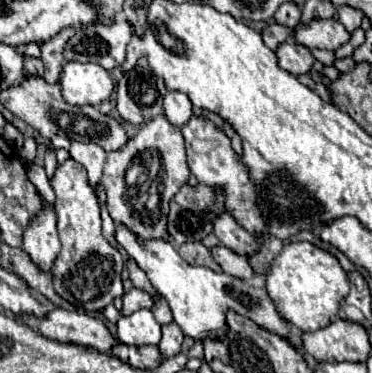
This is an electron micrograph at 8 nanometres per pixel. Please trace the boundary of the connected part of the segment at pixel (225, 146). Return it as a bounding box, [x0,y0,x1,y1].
[181,117,265,233]

